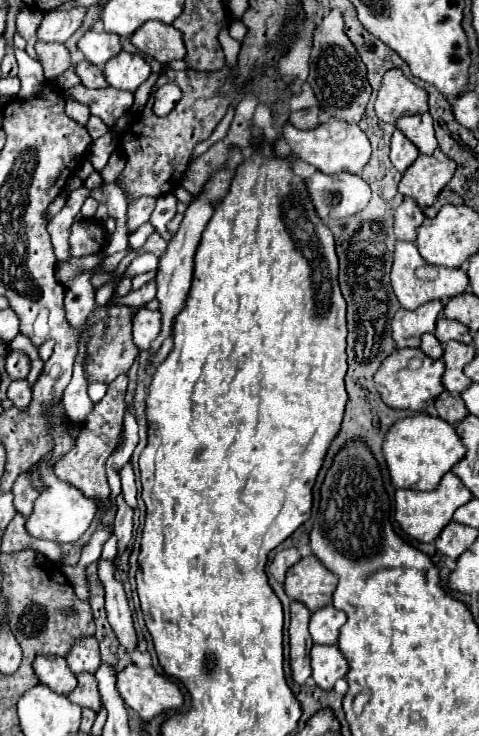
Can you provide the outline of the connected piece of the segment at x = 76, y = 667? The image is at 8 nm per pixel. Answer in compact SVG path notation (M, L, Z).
M96 638L78 640L76 646L70 650L70 654L66 656L66 662L74 674L80 674L80 672L94 674L100 666L100 652L98 652Z

